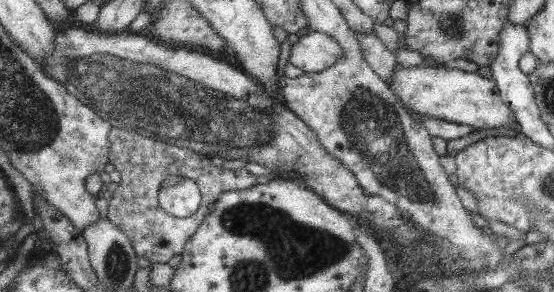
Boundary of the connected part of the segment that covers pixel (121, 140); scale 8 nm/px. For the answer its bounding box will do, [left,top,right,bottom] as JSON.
[39,23,446,275]

